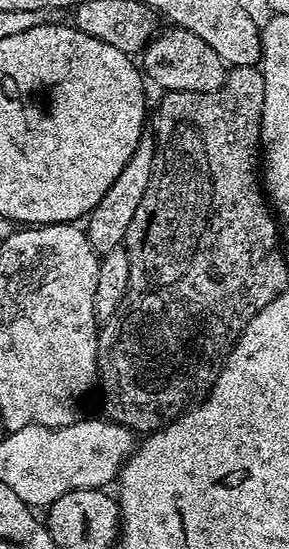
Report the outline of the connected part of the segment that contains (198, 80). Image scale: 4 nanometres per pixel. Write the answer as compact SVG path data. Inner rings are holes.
M180 28L165 29L162 29L157 37L145 47L139 58L140 65L152 85L154 82L155 85L162 86L160 89L165 92L170 90L215 92L225 83L226 64L219 56L219 52L211 48L211 44L199 40L195 32L187 32Z

